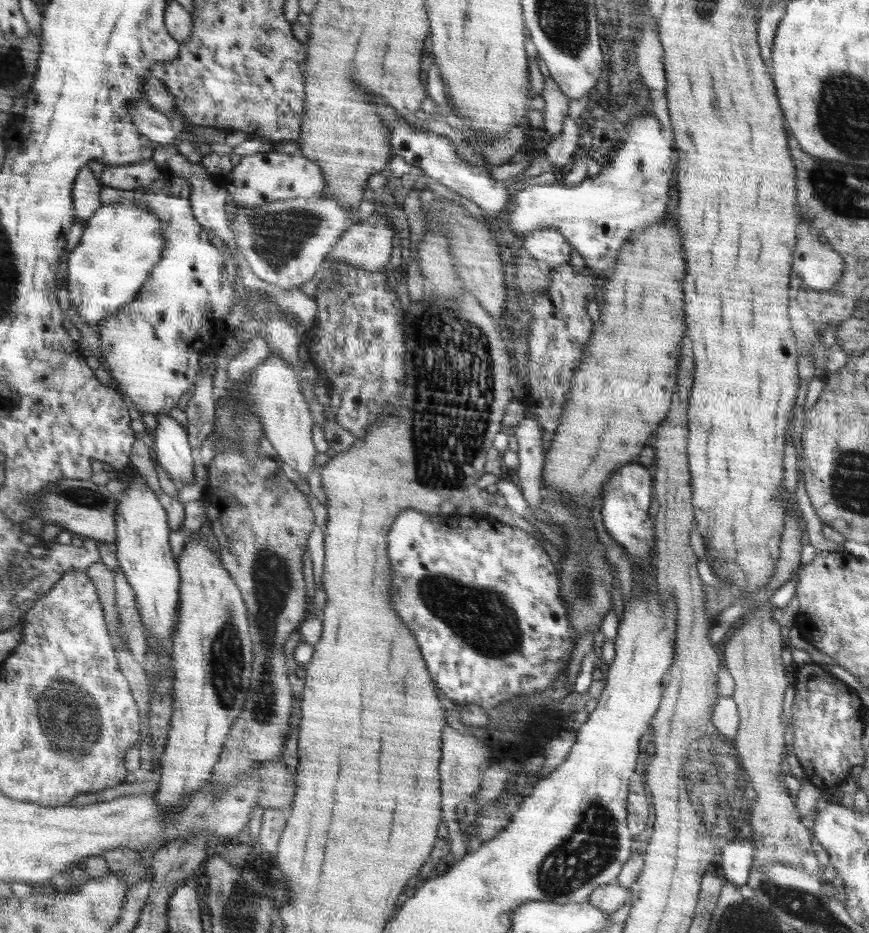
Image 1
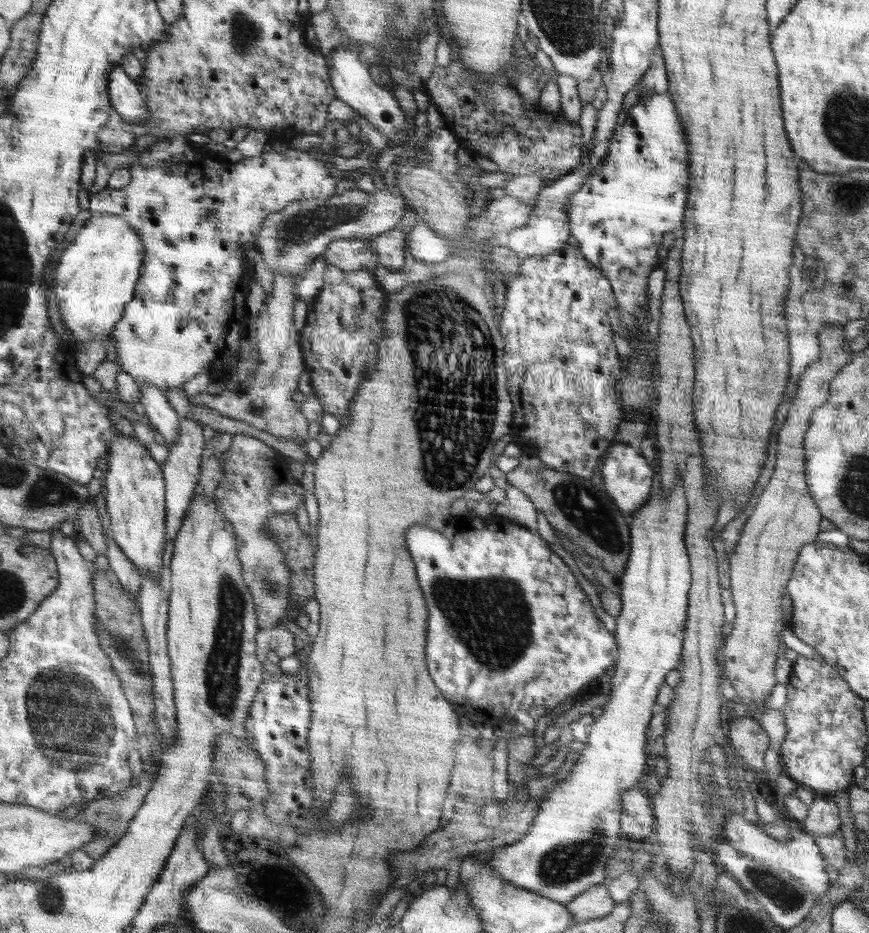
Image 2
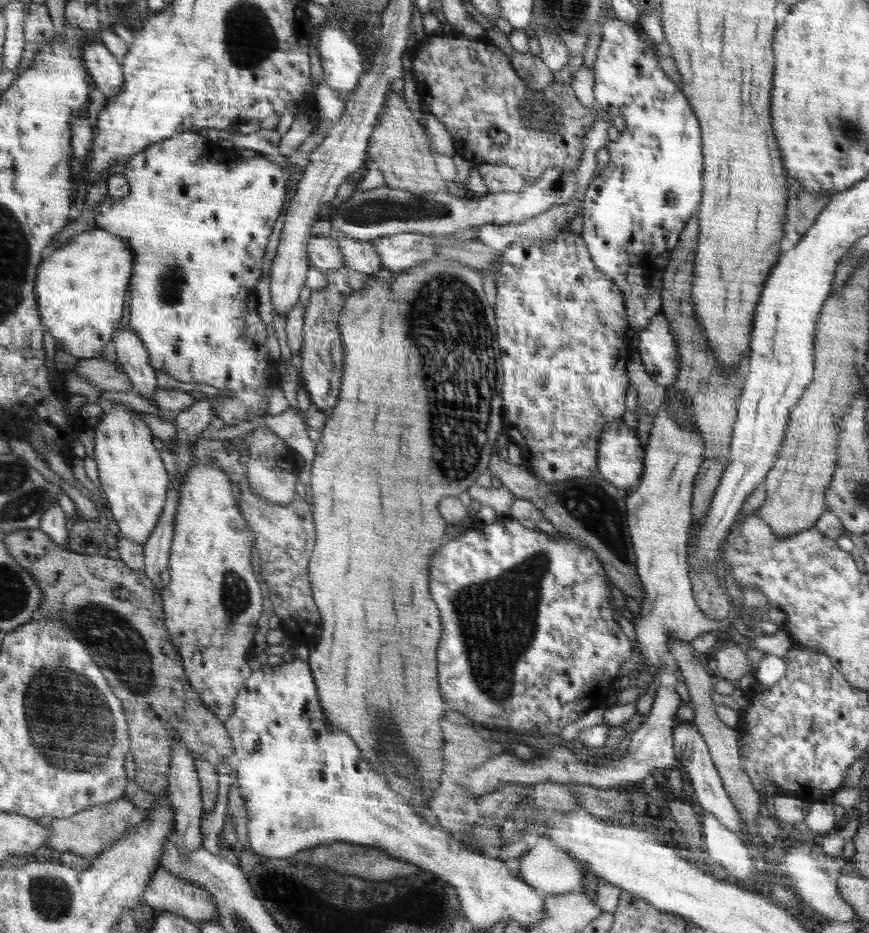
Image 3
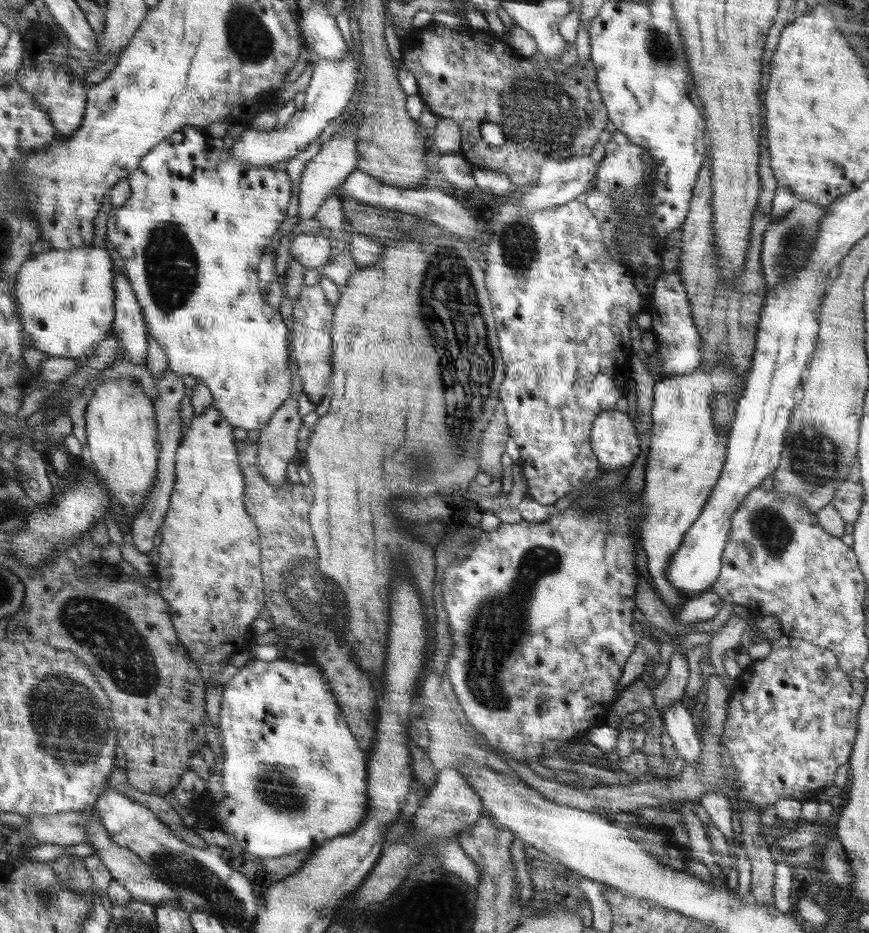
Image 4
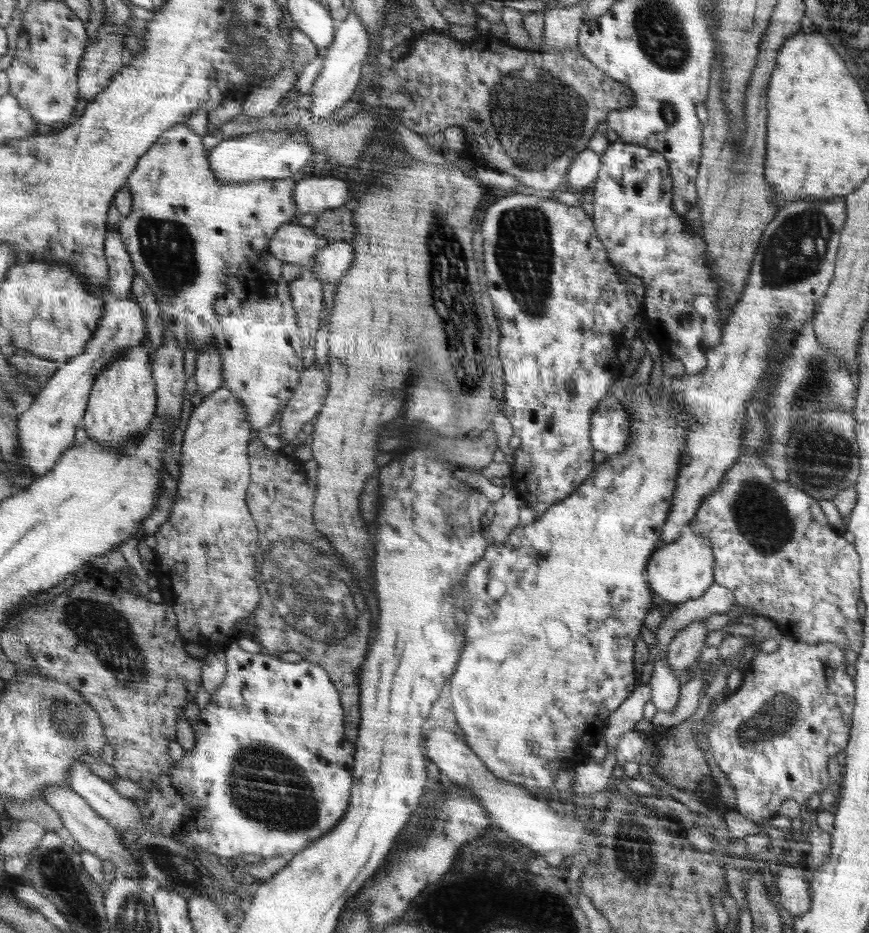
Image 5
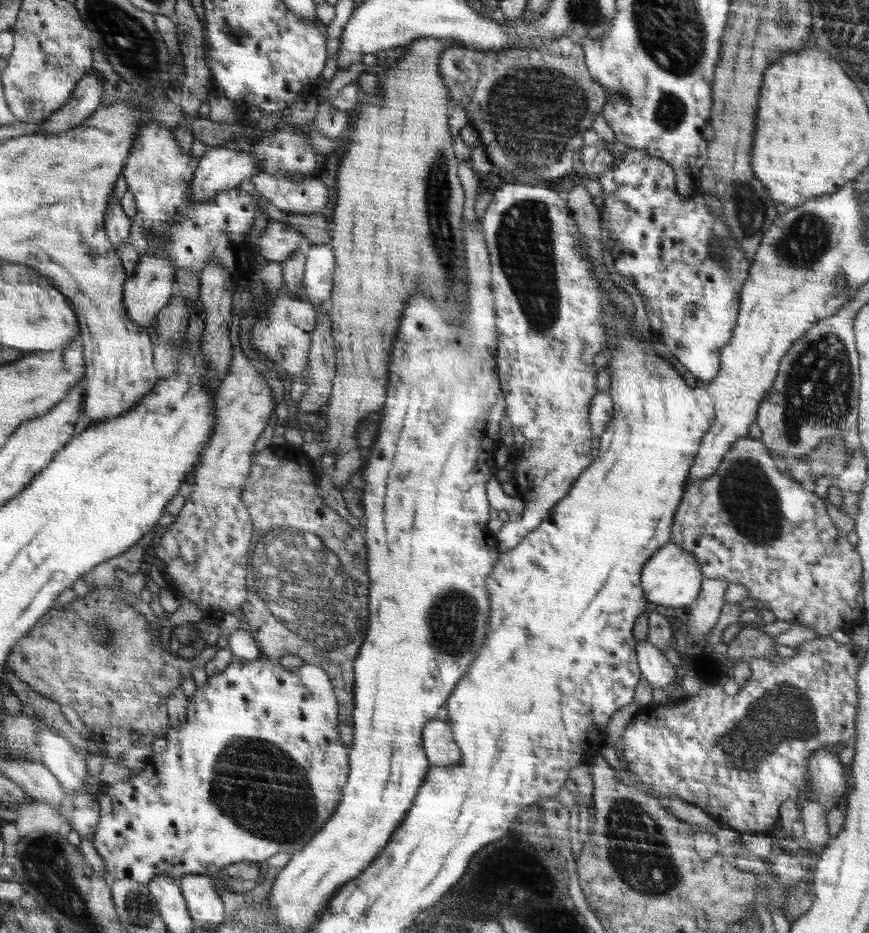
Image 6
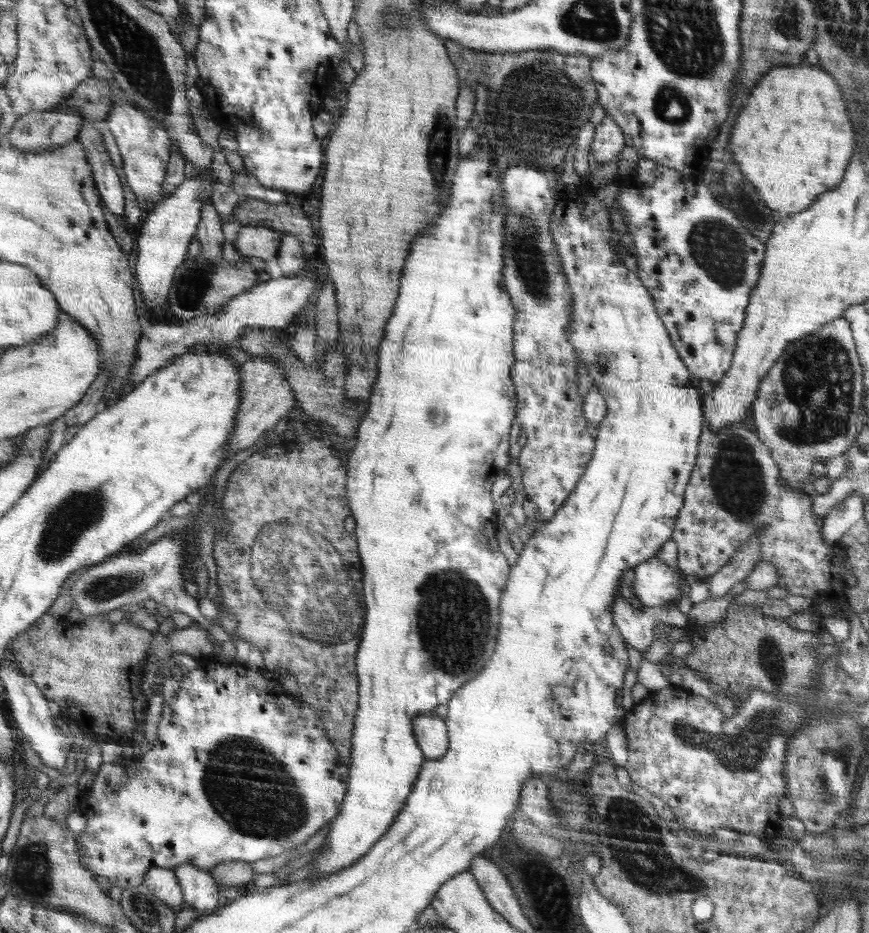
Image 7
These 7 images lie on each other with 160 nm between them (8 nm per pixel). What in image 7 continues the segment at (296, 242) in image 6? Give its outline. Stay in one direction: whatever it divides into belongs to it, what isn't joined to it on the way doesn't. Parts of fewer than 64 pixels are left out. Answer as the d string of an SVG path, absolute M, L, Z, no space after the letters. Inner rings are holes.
M260 224L242 226L236 240L234 248L245 258L247 256L257 256L264 261L277 256L281 249L282 238L285 235Z

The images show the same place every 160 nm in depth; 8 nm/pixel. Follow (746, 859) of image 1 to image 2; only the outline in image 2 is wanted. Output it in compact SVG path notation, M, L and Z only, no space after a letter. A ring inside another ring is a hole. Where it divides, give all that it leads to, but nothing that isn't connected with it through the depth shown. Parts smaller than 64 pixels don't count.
M729 813L725 820L725 836L734 848L744 851L754 862L765 863L775 869L781 868L797 878L810 894L817 896L818 900L830 888L831 880L828 878L825 859L814 841L813 835L801 831L789 842L780 842L766 835L759 824L747 821L742 815Z

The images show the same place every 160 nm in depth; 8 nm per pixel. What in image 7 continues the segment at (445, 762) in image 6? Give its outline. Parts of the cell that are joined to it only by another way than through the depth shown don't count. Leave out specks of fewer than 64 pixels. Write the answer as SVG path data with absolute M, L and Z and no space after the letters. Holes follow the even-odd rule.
M418 714L418 718L414 718L413 726L426 760L436 760L445 756L449 750L449 726L444 724L442 718Z

